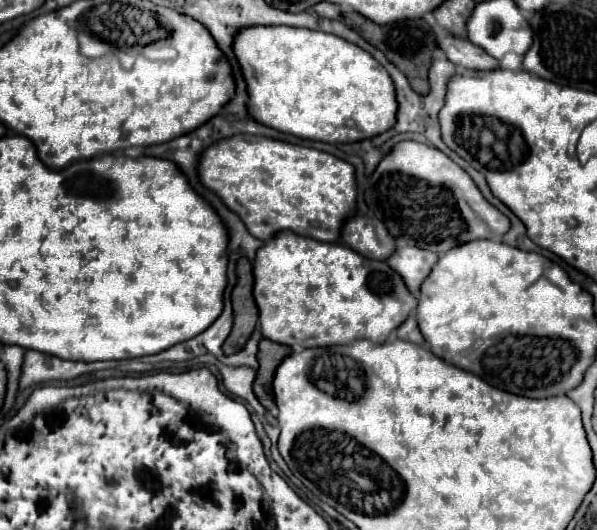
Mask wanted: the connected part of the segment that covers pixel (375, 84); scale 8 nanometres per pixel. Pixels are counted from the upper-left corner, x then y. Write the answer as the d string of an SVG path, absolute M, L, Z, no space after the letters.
M247 27L237 35L233 51L249 87L249 111L277 131L323 143L357 143L389 131L397 121L397 93L389 73L361 47L329 33L295 27Z

